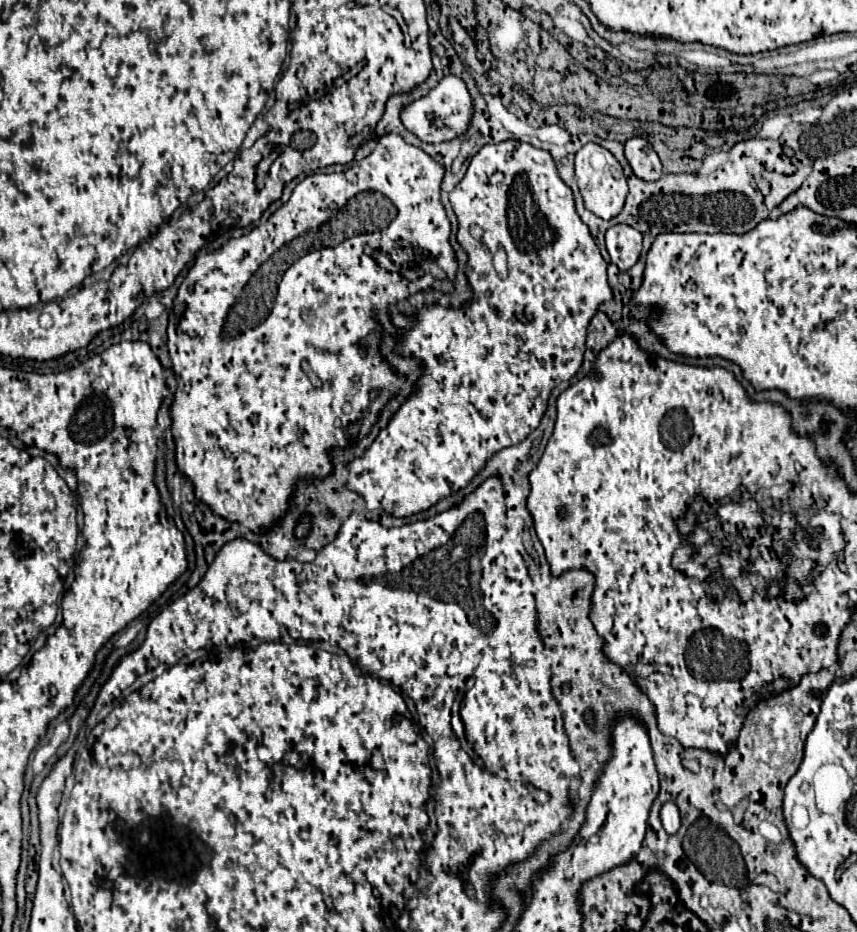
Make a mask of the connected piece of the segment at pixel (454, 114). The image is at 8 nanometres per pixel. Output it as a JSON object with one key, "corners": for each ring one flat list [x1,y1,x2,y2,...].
{"corners":[[447,75,447,77,441,79,441,83,427,97,423,97,423,99,411,103,409,107,405,107,401,111,401,121,421,141,443,143,443,141,451,141,451,139,457,139,457,137,465,135,469,125,471,125,473,113,475,113,473,97,471,97,465,81,455,77,455,75]]}

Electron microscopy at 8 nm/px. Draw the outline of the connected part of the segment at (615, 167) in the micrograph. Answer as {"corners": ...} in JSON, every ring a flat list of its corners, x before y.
{"corners":[[597,143,583,145,575,155,575,175,577,175,577,185,581,189,585,207,593,211,597,217,611,219,623,209,627,197,627,179,623,175,619,161,613,157,611,151,607,151]]}

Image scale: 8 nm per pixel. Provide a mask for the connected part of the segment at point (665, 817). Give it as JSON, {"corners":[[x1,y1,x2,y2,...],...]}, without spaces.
{"corners":[[665,803,661,809,661,821,663,821,663,829,669,835,675,835,681,827,681,819,679,819,679,809,673,803]]}

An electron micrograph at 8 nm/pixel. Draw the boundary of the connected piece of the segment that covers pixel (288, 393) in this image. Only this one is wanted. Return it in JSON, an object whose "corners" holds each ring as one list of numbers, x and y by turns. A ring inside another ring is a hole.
{"corners":[[389,133,385,137,379,137,375,151,369,157,355,161,351,169,343,173,317,173,317,175,305,177,293,189,291,199,283,207,279,207,263,225,259,225,257,229,253,229,251,233,239,239,231,239,215,253,197,257,195,265,185,275,179,287,179,293,175,297,175,307,181,307,181,315,179,311,173,311,169,319,169,327,167,327,167,353,171,357,173,371,177,375,177,393,173,397,169,415,171,415,171,431,175,439,177,469,185,477,189,477,189,481,193,483,195,497,203,501,215,515,231,523,245,525,253,533,259,533,259,535,269,531,275,523,279,523,289,513,289,501,293,497,295,485,303,479,325,479,333,475,335,465,331,465,329,451,347,447,353,425,355,425,355,431,357,429,371,431,371,427,379,421,381,409,385,409,389,399,399,393,399,385,403,383,403,377,381,355,379,343,383,339,383,327,375,319,375,313,377,309,391,307,411,297,413,293,431,291,431,289,439,293,455,291,455,275,457,275,459,265,457,265,455,249,449,243,451,221,441,203,443,177,445,177,445,167,441,163,429,157,423,149,405,143,401,135],[323,227,325,227,325,239,321,231],[305,233,321,233,317,237,319,247,315,247,315,241,309,247,305,241,297,241,301,243,299,253,297,251,293,253,293,241,303,237],[383,253,389,257,391,265,395,265,397,273,391,273,393,271,391,267,389,269,383,267,383,261,381,261],[433,269,437,269,441,275,431,273],[347,401,351,403,351,413,343,413,343,403]]}

